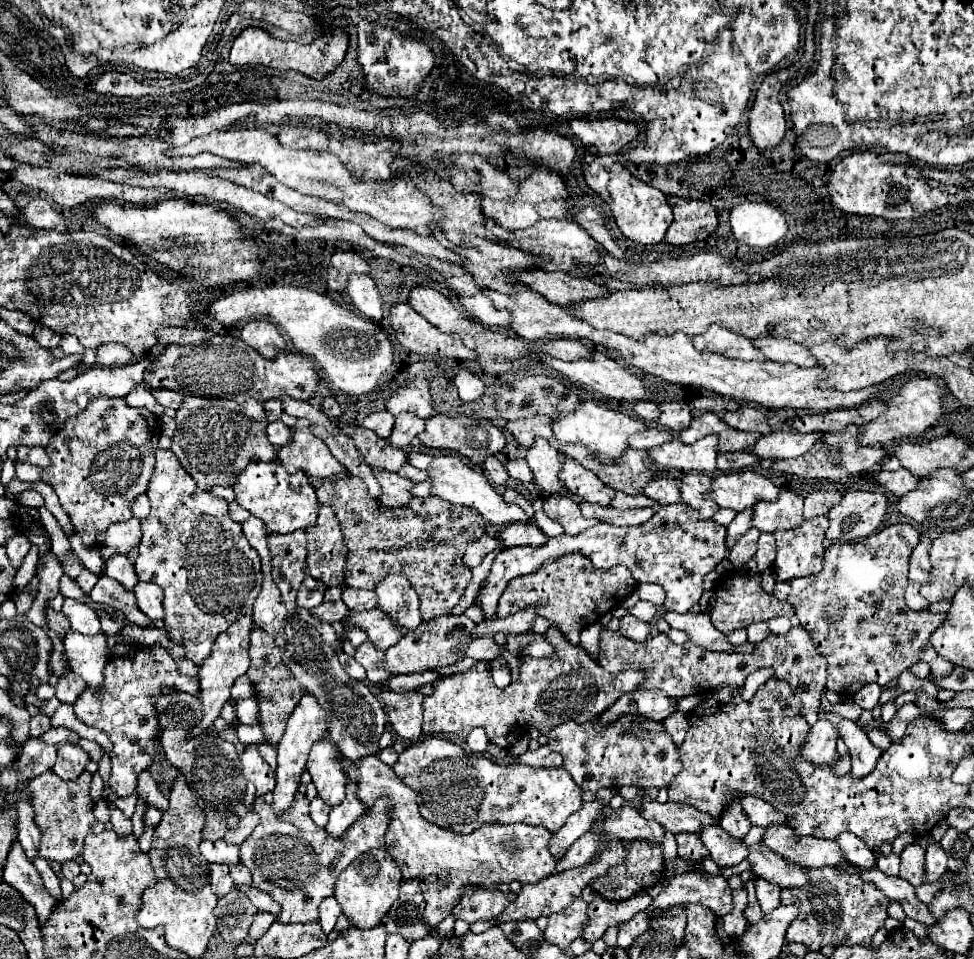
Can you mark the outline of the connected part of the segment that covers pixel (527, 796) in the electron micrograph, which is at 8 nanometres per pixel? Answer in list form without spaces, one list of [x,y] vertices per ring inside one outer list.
[[[425,738],[409,748],[399,756],[393,766],[393,772],[417,792],[419,812],[425,820],[453,830],[459,834],[471,834],[485,824],[509,824],[523,822],[523,824],[541,824],[547,830],[559,830],[565,820],[581,808],[581,788],[573,782],[571,774],[565,768],[531,768],[523,764],[499,764],[485,756],[467,754],[461,746],[443,740],[443,738]]]

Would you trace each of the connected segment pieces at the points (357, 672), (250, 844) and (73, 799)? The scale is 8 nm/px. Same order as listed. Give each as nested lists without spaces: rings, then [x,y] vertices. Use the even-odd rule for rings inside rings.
[[[339,652],[339,662],[345,666],[345,672],[351,676],[351,678],[357,678],[357,680],[365,680],[365,670],[357,664],[357,660],[353,656],[347,656],[345,652]]]
[[[297,792],[293,804],[277,814],[273,804],[265,802],[263,796],[255,796],[253,800],[253,810],[259,814],[259,824],[255,826],[255,830],[251,832],[251,836],[239,846],[241,850],[241,862],[249,868],[251,876],[253,876],[253,888],[259,888],[263,892],[267,892],[275,902],[281,904],[281,912],[277,914],[279,922],[297,922],[297,924],[317,924],[319,922],[319,904],[323,898],[333,896],[333,888],[335,882],[339,878],[339,874],[345,870],[345,866],[349,866],[361,852],[371,850],[371,848],[385,848],[385,832],[389,828],[389,818],[391,818],[391,800],[381,796],[375,800],[375,804],[363,812],[357,822],[341,836],[341,838],[333,838],[327,834],[325,828],[319,828],[311,816],[309,816],[309,800],[305,794]]]
[[[47,771],[29,782],[35,808],[35,822],[43,832],[43,838],[39,842],[39,856],[55,862],[73,860],[77,854],[81,854],[83,838],[91,832],[101,832],[105,828],[105,824],[101,824],[91,812],[93,802],[89,798],[89,782],[89,772],[81,774],[77,780],[71,782],[64,781],[52,771]]]

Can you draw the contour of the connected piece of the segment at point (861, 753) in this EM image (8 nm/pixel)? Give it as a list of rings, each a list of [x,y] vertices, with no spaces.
[[[819,708],[819,718],[821,720],[829,720],[835,724],[839,736],[843,738],[843,742],[849,746],[849,754],[851,754],[851,760],[853,760],[853,768],[851,768],[851,774],[855,778],[865,778],[867,774],[871,774],[877,766],[877,760],[881,756],[881,750],[875,748],[865,730],[861,730],[853,720],[849,718],[843,718],[835,712],[827,712],[823,708]]]

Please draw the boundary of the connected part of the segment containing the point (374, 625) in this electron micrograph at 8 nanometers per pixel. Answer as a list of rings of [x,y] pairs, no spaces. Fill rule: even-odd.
[[[373,608],[365,614],[351,614],[349,622],[361,626],[367,632],[369,640],[381,650],[387,650],[389,646],[397,644],[403,636],[401,630],[393,624],[393,618],[389,614],[383,614],[379,608]]]

